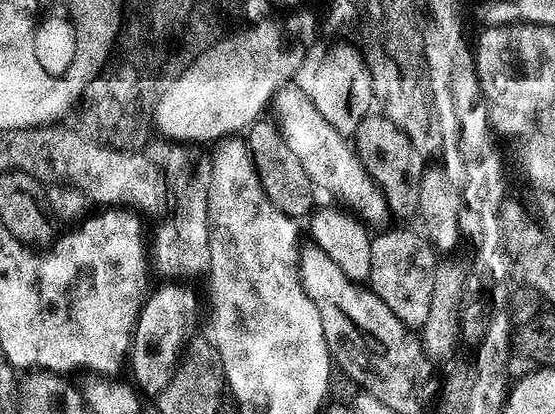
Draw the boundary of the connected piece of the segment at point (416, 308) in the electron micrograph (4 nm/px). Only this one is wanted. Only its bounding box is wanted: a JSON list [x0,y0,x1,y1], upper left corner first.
[369,230,437,328]

